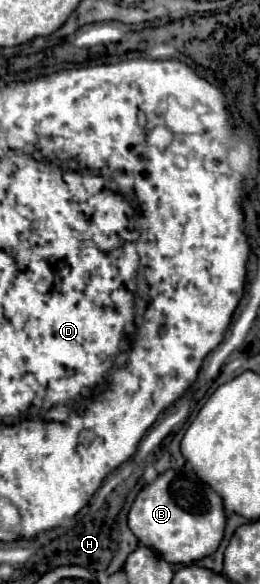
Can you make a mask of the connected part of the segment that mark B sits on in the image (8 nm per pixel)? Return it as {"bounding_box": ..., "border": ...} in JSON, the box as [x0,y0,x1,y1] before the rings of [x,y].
{"bounding_box":[128,465,226,565],"border":[[[186,465],[158,475],[138,493],[128,515],[128,525],[142,545],[152,547],[152,551],[156,551],[162,559],[168,559],[168,563],[192,565],[194,561],[216,553],[224,537],[226,515],[222,499],[196,477],[190,465]]]}

